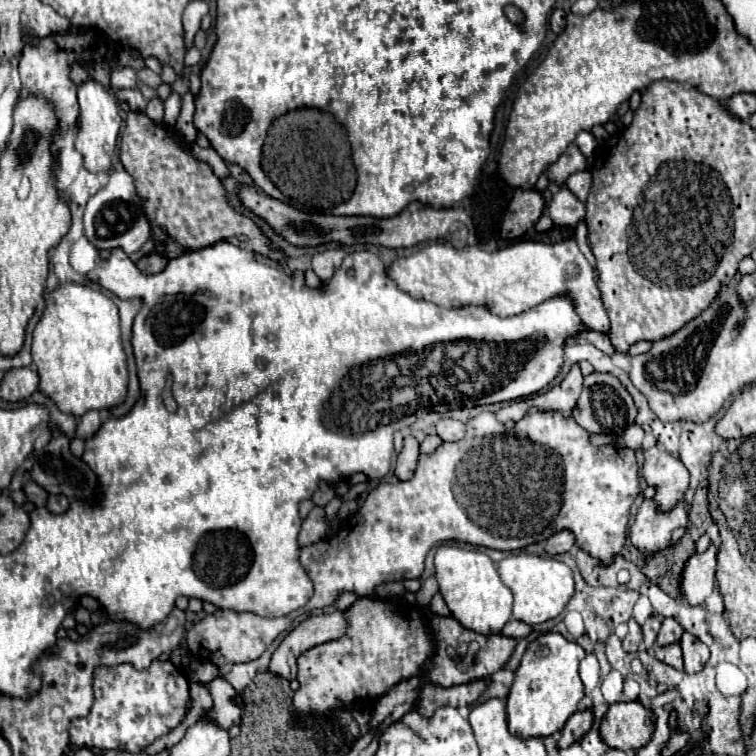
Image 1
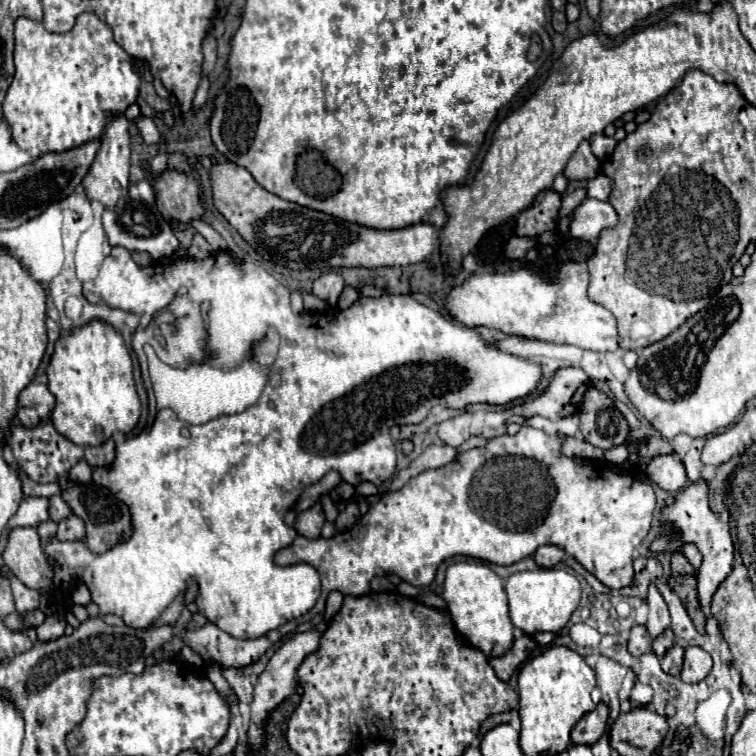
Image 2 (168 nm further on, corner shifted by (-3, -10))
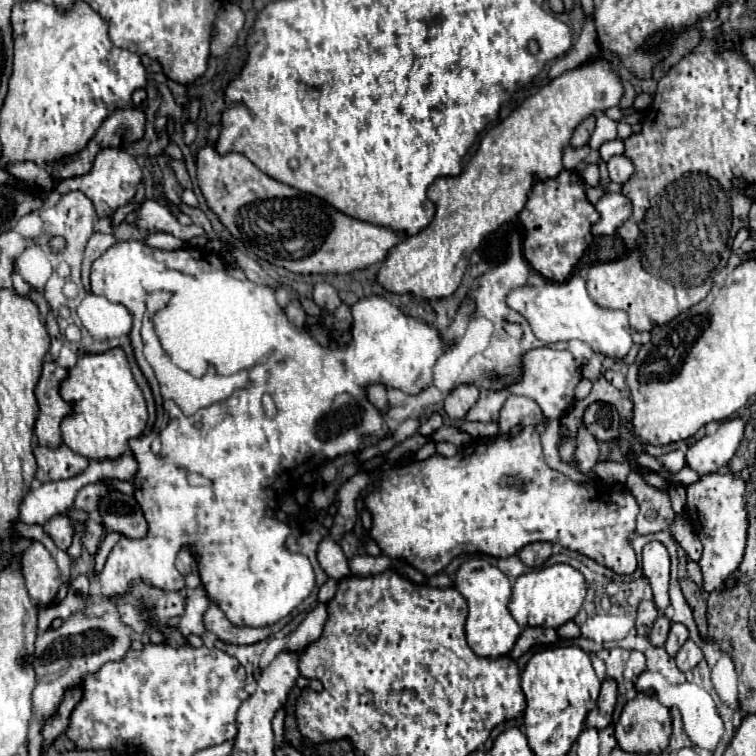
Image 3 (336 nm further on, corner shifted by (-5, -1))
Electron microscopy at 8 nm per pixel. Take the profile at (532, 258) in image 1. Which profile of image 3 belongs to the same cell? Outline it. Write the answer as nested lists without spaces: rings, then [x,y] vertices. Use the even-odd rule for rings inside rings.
[[[572,274],[568,278],[568,284],[546,282],[544,286],[524,284],[520,288],[514,288],[506,296],[506,304],[518,314],[522,314],[528,320],[534,336],[546,344],[568,342],[576,338],[590,344],[592,350],[598,350],[608,358],[626,356],[628,350],[632,348],[630,324],[626,314],[622,310],[602,308],[594,300],[590,300],[586,280],[580,274]]]

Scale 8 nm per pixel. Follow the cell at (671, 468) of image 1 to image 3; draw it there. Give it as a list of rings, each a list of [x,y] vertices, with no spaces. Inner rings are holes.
[[[674,450],[674,452],[658,456],[658,462],[664,468],[668,468],[670,472],[678,472],[678,470],[682,470],[686,466],[686,454],[684,454],[684,450]]]

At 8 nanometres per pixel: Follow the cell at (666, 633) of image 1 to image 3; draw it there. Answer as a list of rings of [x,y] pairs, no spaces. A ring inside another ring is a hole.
[[[658,616],[656,618],[656,622],[654,622],[654,628],[652,628],[652,632],[650,632],[650,642],[654,644],[654,646],[664,646],[664,642],[666,642],[666,638],[668,638],[668,632],[670,632],[670,620],[666,618],[666,616]]]

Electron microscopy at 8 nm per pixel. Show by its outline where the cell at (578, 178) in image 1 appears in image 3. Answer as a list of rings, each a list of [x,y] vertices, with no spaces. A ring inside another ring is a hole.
[[[612,156],[608,160],[608,172],[610,172],[610,178],[614,182],[622,184],[622,182],[626,182],[630,178],[630,174],[634,172],[634,166],[626,156]]]

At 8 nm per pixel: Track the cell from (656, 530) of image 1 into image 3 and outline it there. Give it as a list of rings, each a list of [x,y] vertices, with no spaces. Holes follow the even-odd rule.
[[[730,472],[724,474],[706,474],[698,482],[686,486],[686,508],[696,512],[700,528],[698,536],[703,545],[700,568],[704,576],[704,590],[714,592],[724,586],[724,580],[738,568],[742,562],[746,546],[746,510],[744,510],[744,486],[746,482],[740,476]]]

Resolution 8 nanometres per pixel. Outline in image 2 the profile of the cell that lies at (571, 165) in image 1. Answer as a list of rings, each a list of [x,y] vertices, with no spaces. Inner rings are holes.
[[[588,141],[580,143],[580,147],[570,157],[570,161],[568,161],[566,169],[564,169],[564,175],[568,179],[586,179],[586,181],[590,181],[598,173],[600,173],[600,163],[594,157],[594,153],[590,151],[590,143]]]

